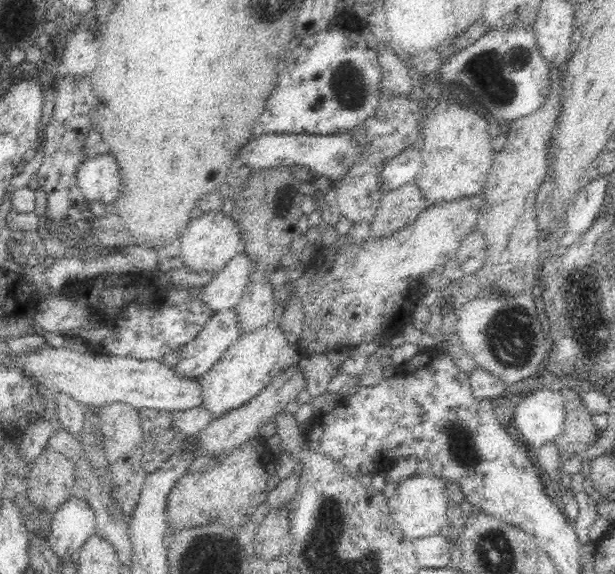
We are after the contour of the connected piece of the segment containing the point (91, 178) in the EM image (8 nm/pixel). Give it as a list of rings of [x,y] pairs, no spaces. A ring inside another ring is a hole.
[[[97,154],[79,165],[76,177],[87,202],[97,201],[110,209],[120,195],[121,177],[115,157]]]

